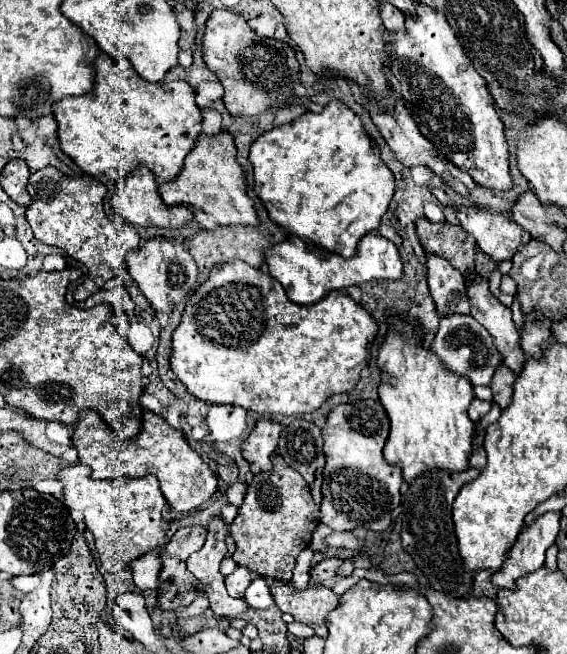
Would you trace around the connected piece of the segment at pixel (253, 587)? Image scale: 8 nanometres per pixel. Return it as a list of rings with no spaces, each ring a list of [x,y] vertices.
[[[255,578],[245,594],[243,594],[243,600],[249,604],[249,608],[259,608],[259,610],[265,610],[269,606],[273,606],[273,598],[269,596],[269,586],[265,584],[263,578]]]

